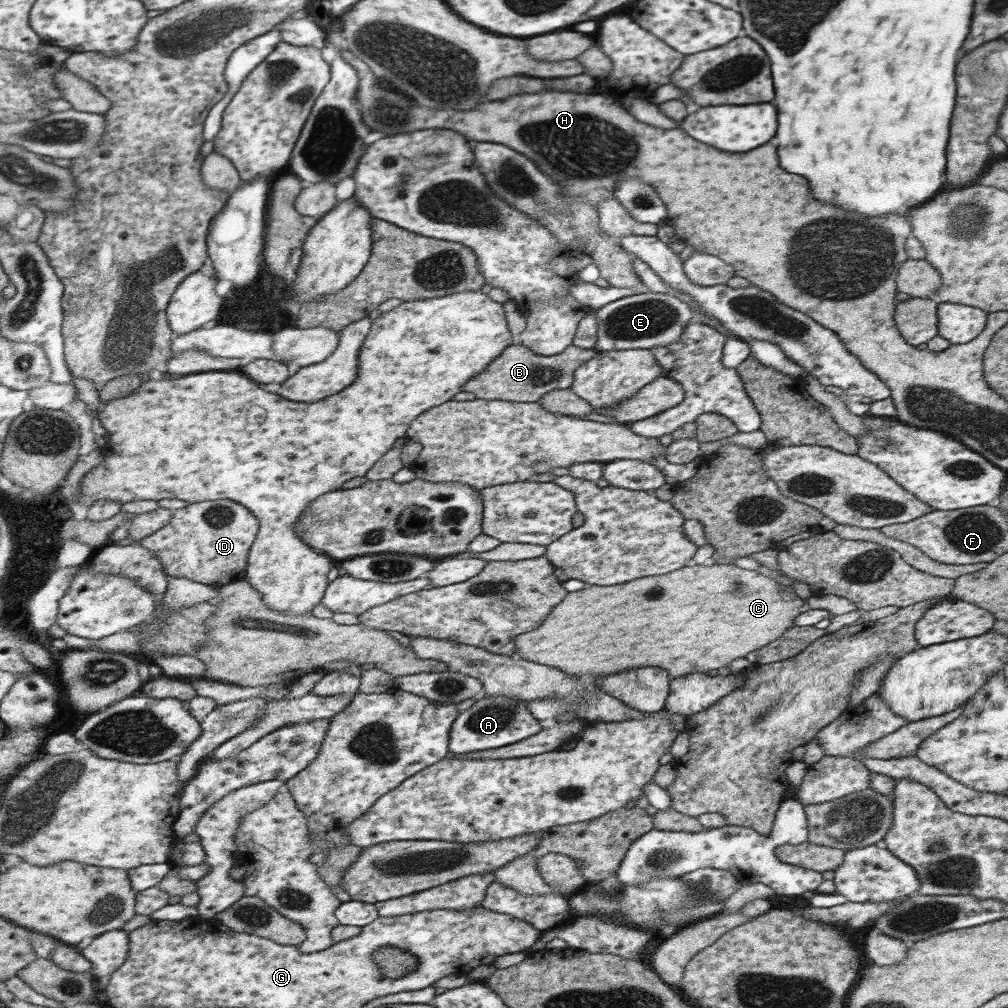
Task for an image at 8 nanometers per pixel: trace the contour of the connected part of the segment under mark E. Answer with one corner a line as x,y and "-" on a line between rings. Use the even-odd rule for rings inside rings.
646,290
609,302
594,311
597,323
596,352
613,350
649,349
667,346
681,336
682,328
694,320
691,309
681,299
671,294

